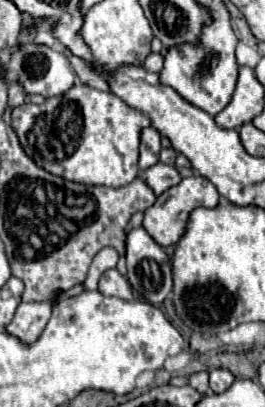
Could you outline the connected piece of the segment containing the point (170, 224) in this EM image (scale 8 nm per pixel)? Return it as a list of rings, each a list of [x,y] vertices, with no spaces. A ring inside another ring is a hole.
[[[188,176],[182,178],[176,186],[172,186],[170,190],[162,192],[156,202],[144,210],[144,220],[142,220],[142,228],[160,244],[160,246],[172,246],[180,240],[180,234],[184,234],[184,226],[188,220],[188,214],[198,208],[212,208],[218,204],[218,190],[214,188],[214,184],[204,178],[204,176]],[[186,206],[186,208],[184,208]]]

